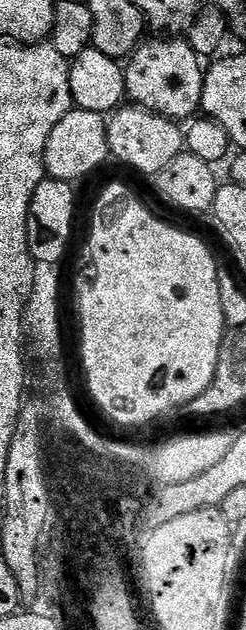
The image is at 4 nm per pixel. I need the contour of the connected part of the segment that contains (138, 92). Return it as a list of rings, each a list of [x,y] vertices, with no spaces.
[[[177,36],[155,39],[159,40],[144,41],[128,59],[124,67],[126,97],[138,107],[159,112],[176,122],[192,119],[203,103],[205,68],[201,66],[202,59],[186,39]]]

